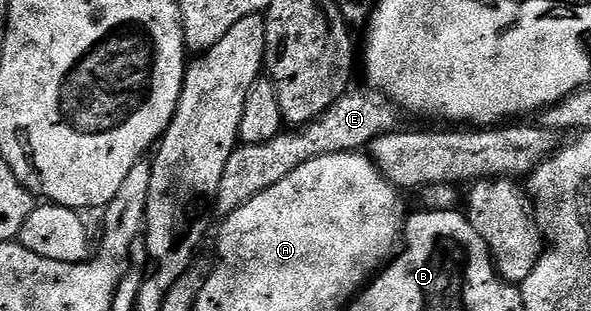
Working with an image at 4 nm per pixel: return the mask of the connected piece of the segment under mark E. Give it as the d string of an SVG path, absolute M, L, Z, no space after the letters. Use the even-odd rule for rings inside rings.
M364 90L346 91L339 97L339 101L335 101L335 105L331 105L331 109L324 111L319 119L306 124L300 130L286 130L263 145L238 145L231 157L227 157L227 169L219 181L215 200L218 216L224 217L235 213L235 209L243 209L247 201L259 197L259 193L271 189L271 185L279 185L279 181L295 173L295 169L299 169L299 165L307 161L315 161L319 157L335 153L360 152L368 148L379 136L390 135L398 130L397 104L392 99L385 98L379 91Z

